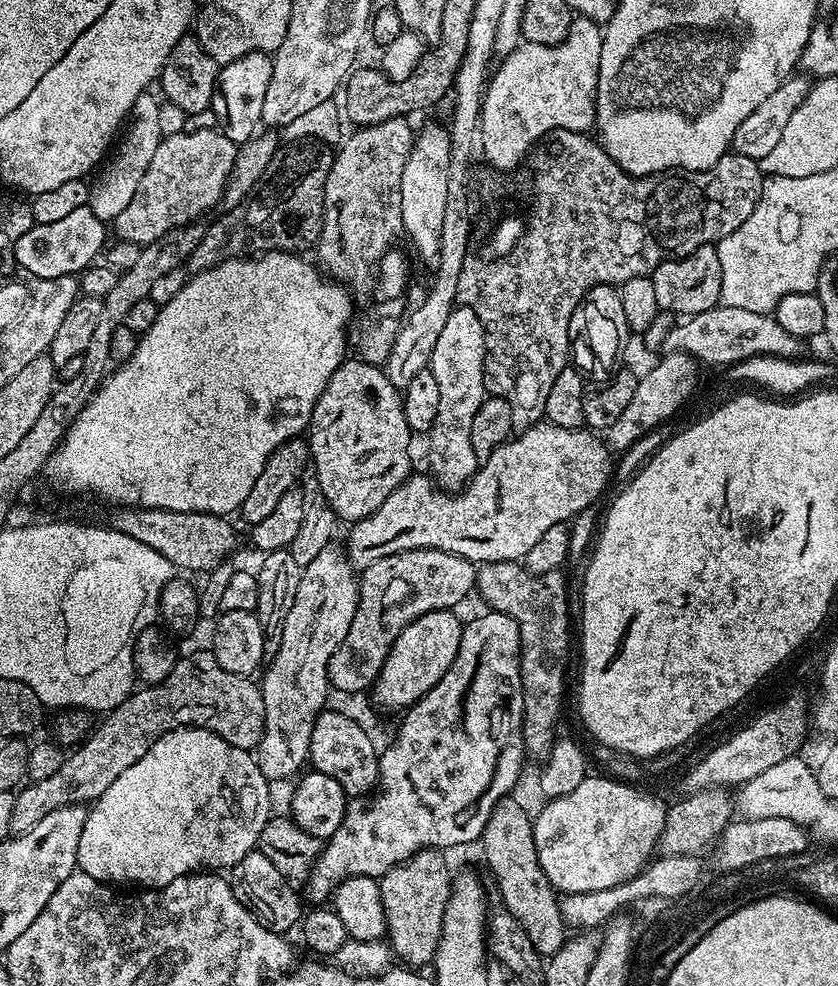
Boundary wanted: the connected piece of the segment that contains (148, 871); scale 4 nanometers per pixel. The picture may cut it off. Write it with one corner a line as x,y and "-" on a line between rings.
179,728
167,732
165,736
158,738
158,742
154,742
154,746
150,746
150,750
146,750
146,754
142,754
142,758
138,758
138,762
134,762
134,766
122,770
122,774
114,778
114,786
110,786
110,790
106,790
106,794
98,797
88,808
86,826
82,826
82,838
78,838
76,862
79,871
90,874
90,878
111,882
116,886
143,886
145,889
155,890
174,882
174,878
191,876
201,870
232,869
260,843
260,835
272,812
270,811
272,800
268,797
268,788
270,781
263,776
256,764
255,755
249,749
230,746
230,742
226,742
221,736
205,728

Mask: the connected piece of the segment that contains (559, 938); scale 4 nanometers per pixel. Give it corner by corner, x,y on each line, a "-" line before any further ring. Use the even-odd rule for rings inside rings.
497,803
492,816
486,822
482,845
484,860
496,879
496,888
500,891
503,911
509,912
530,934
536,951
541,957
551,958
564,945
566,923
560,913
558,893
540,865
538,850
532,833
533,817
520,804

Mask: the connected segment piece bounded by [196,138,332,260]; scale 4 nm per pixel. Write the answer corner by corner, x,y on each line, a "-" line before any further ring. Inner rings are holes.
315,139
292,140
289,144
281,143
276,153
270,158
270,166
262,170
262,178
254,182
247,200
244,203
227,209
211,225
207,225
202,242
198,242
196,249
208,250
210,258
236,258
249,244
251,251
263,254
273,250
304,250
307,244
315,245
320,238
322,218
324,217
324,195
326,194
326,178
332,169
332,156
319,148
321,145

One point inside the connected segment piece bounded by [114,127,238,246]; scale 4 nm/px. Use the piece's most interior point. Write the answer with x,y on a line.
189,168

